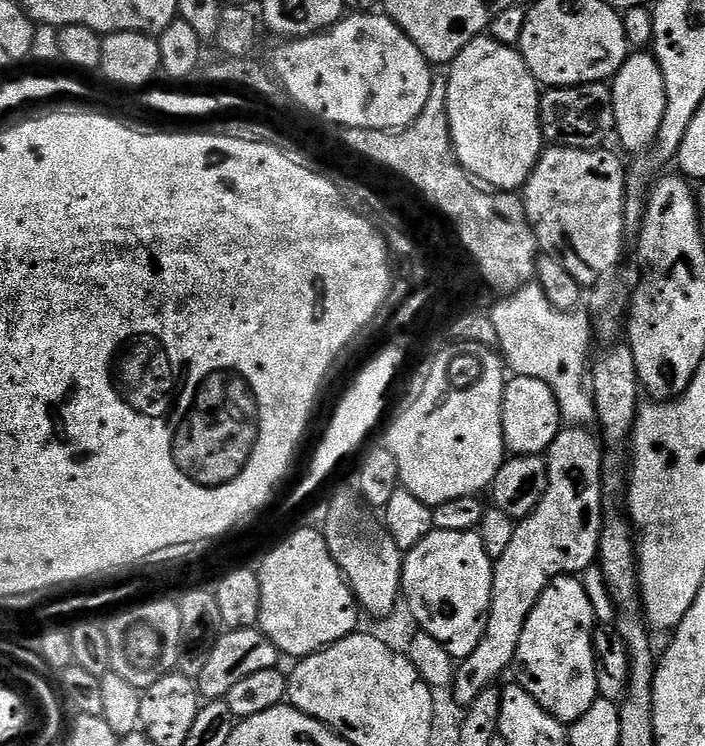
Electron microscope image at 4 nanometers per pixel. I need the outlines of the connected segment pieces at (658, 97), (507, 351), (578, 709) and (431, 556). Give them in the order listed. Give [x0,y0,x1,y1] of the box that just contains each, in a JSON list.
[[610,51,666,154],[490,282,596,425],[512,575,598,726],[400,530,494,661]]

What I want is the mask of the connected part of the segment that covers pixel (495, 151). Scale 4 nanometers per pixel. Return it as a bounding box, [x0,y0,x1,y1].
[446,34,546,192]

